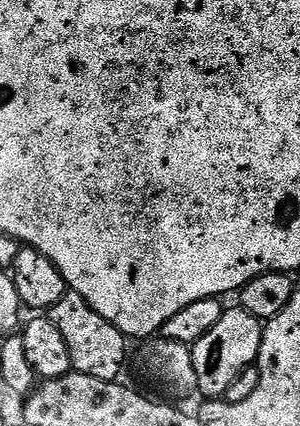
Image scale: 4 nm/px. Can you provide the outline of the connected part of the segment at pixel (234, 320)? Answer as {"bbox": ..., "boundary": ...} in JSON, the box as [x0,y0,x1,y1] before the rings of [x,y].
{"bbox":[192,305,262,401],"boundary":[[[240,305],[222,310],[219,322],[211,333],[203,333],[199,341],[192,344],[195,375],[198,377],[197,391],[205,394],[209,401],[220,400],[227,393],[227,385],[249,367],[254,366],[261,352],[262,320],[251,317]]]}

